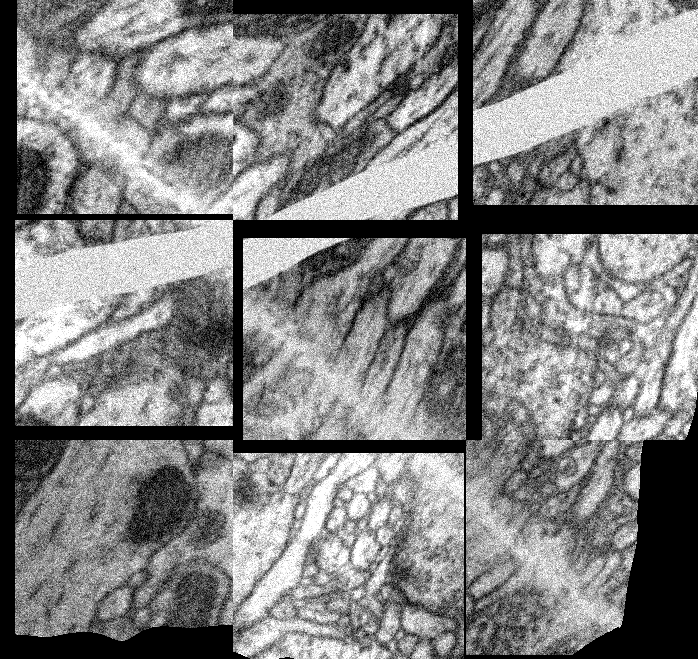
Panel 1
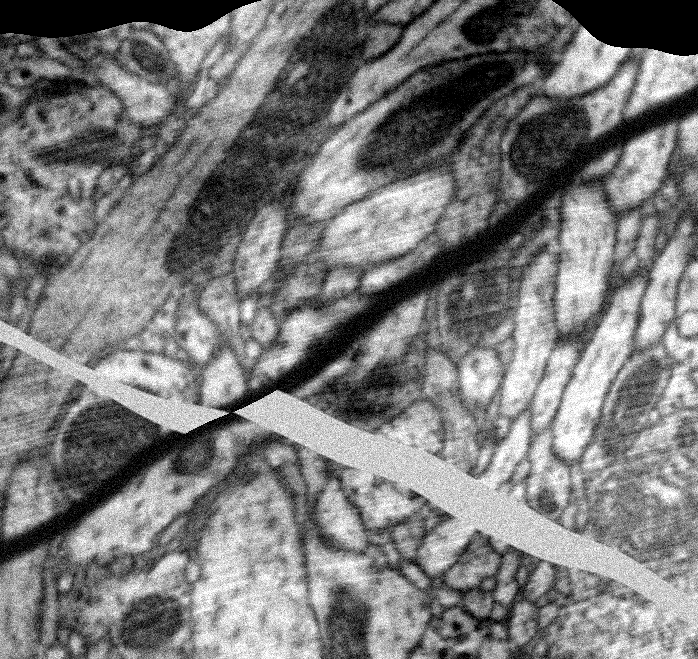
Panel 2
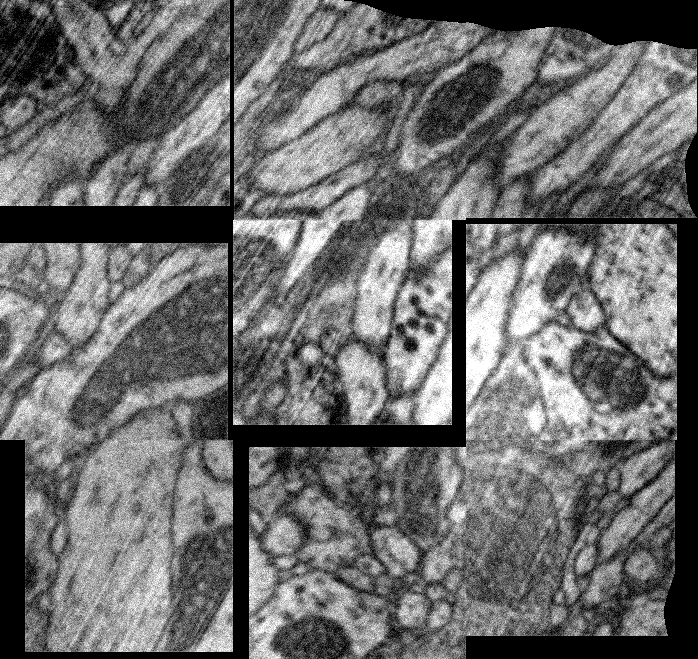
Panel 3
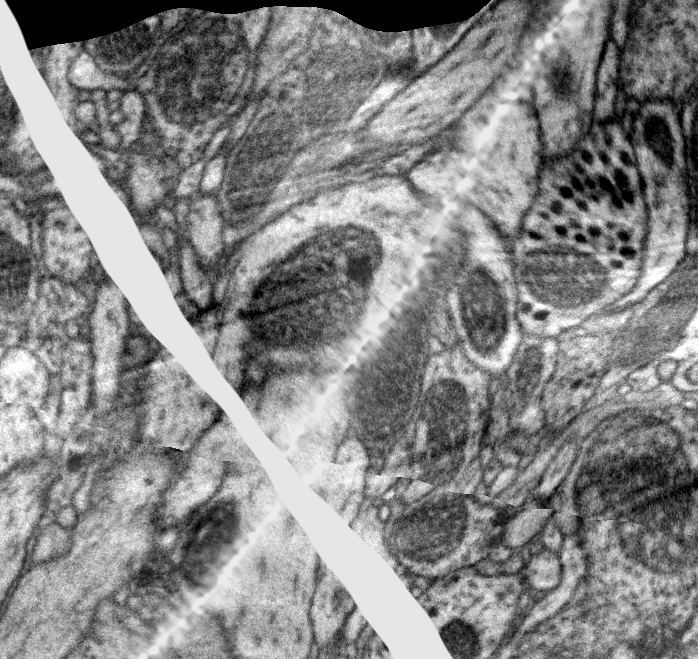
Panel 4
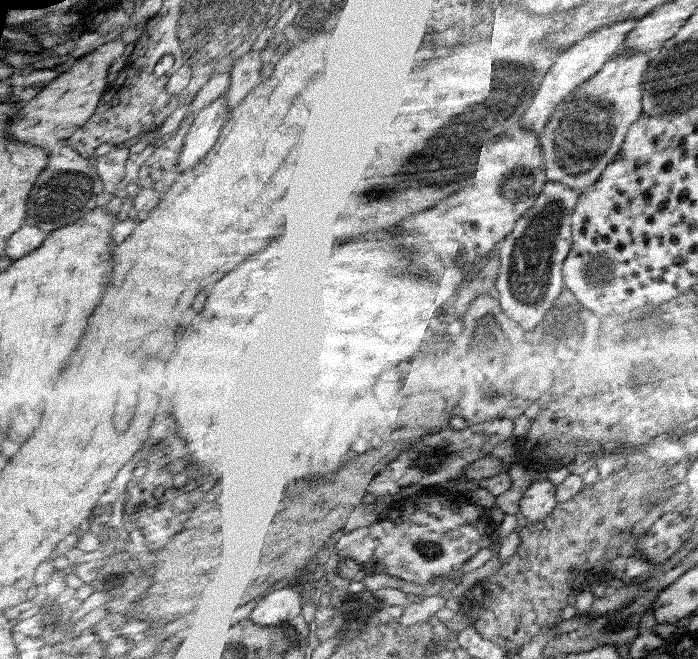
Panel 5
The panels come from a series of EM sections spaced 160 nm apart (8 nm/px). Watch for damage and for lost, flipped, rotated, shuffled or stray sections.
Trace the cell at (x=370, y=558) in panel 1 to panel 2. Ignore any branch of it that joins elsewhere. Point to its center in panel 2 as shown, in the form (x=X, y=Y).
(x=524, y=617)

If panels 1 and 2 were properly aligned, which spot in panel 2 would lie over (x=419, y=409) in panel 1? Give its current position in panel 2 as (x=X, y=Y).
(x=582, y=471)

